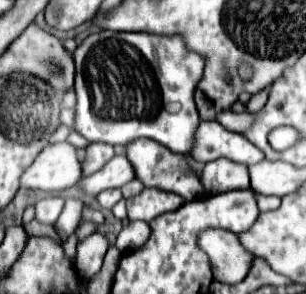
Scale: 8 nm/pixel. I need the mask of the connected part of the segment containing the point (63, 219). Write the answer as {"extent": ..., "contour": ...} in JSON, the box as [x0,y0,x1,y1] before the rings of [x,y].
{"extent":[54,199,82,237],"contour":[[[68,199],[54,227],[56,227],[56,231],[60,231],[62,235],[70,237],[70,235],[76,231],[76,227],[78,227],[80,221],[82,221],[82,203],[80,203],[78,199]]]}

